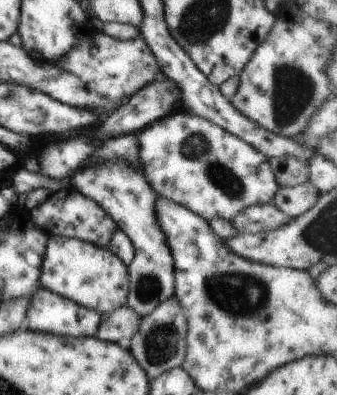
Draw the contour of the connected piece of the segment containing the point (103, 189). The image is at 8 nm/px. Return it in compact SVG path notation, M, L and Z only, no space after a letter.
M123 159L95 163L87 169L71 176L71 184L88 198L95 200L116 222L116 229L127 234L135 248L132 262L127 266L129 272L129 295L127 304L130 305L140 317L150 314L159 304L175 294L175 262L166 242L166 237L157 219L156 199L158 194L148 184L140 170L134 169Z

